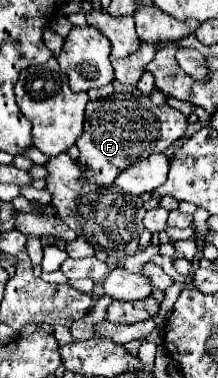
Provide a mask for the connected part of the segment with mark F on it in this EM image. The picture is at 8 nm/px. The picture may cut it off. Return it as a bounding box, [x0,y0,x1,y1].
[76,93,186,185]

